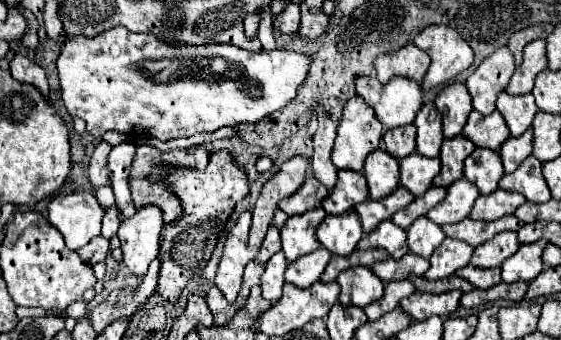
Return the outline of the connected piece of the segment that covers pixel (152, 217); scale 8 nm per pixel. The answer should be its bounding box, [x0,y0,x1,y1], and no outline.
[119,205,163,277]

